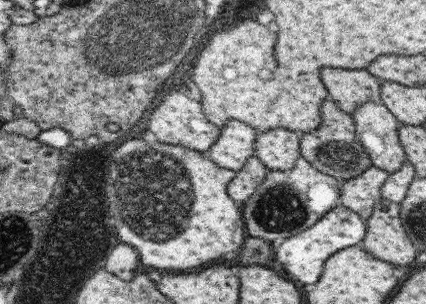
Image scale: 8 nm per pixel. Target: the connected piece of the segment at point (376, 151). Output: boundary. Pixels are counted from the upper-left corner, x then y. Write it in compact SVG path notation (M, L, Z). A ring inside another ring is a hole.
M368 102L357 106L351 114L355 122L355 137L369 156L373 166L384 169L387 173L398 170L406 161L406 153L399 141L400 122L382 103Z

